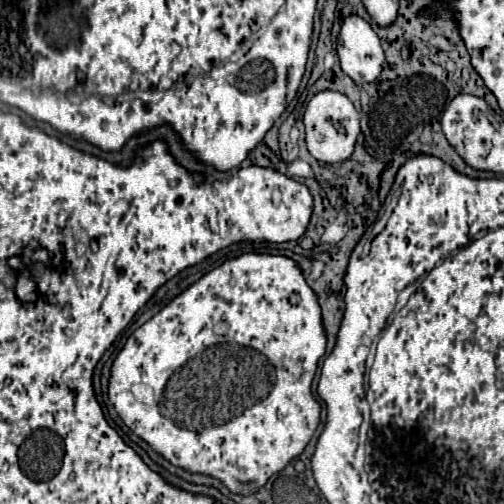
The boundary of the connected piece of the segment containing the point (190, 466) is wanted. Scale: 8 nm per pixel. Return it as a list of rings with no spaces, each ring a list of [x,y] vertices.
[[[241,254],[239,258],[227,260],[223,266],[205,274],[199,282],[195,282],[191,288],[187,288],[183,294],[179,294],[175,300],[171,300],[159,314],[155,314],[149,322],[145,322],[139,330],[133,332],[133,336],[127,340],[127,344],[123,346],[123,350],[119,352],[119,356],[113,362],[113,372],[111,372],[111,380],[109,380],[109,398],[111,398],[113,406],[117,408],[121,420],[139,438],[149,442],[149,446],[153,450],[157,450],[161,456],[165,456],[171,464],[181,466],[189,472],[201,472],[201,474],[215,476],[231,492],[251,494],[251,492],[255,492],[255,484],[257,484],[257,488],[263,486],[269,476],[281,472],[289,464],[291,458],[299,456],[319,426],[321,406],[311,394],[311,382],[313,382],[313,376],[317,370],[317,362],[325,354],[325,344],[327,344],[327,340],[325,340],[325,332],[323,332],[321,308],[317,304],[317,296],[307,286],[297,264],[285,256]]]

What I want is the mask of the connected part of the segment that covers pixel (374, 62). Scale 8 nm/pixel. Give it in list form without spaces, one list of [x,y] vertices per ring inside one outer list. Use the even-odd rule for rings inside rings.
[[[355,14],[343,18],[337,36],[337,56],[343,72],[357,84],[373,82],[381,74],[385,62],[379,36]]]

